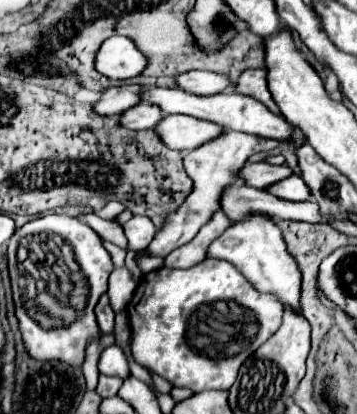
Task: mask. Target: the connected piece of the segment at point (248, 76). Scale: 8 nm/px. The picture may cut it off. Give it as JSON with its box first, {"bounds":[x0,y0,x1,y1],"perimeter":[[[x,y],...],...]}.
{"bounds":[236,69,278,113],"perimeter":[[[250,69],[244,71],[236,83],[236,93],[244,93],[250,95],[258,101],[262,101],[266,107],[270,107],[270,111],[278,113],[278,105],[274,103],[268,87],[266,87],[266,71],[264,69]]]}

